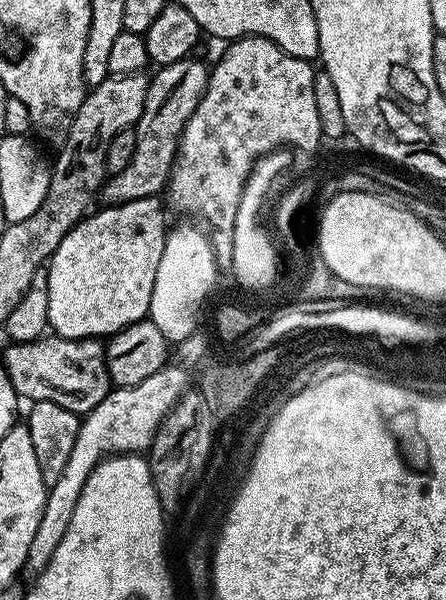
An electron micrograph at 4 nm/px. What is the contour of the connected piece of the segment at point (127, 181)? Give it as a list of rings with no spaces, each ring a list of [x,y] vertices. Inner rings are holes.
[[[196,59],[178,61],[172,65],[164,65],[154,70],[147,83],[145,107],[141,111],[141,119],[134,125],[137,151],[129,163],[129,167],[120,173],[108,176],[101,197],[107,205],[120,205],[133,199],[145,199],[162,194],[168,188],[171,169],[175,166],[175,157],[179,154],[179,140],[185,131],[185,123],[197,111],[203,93],[207,89],[208,66]]]

